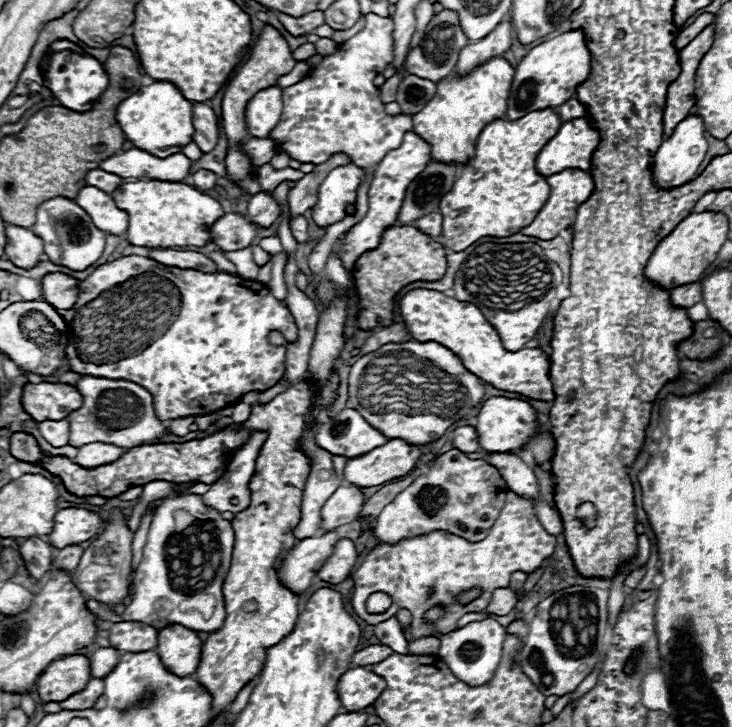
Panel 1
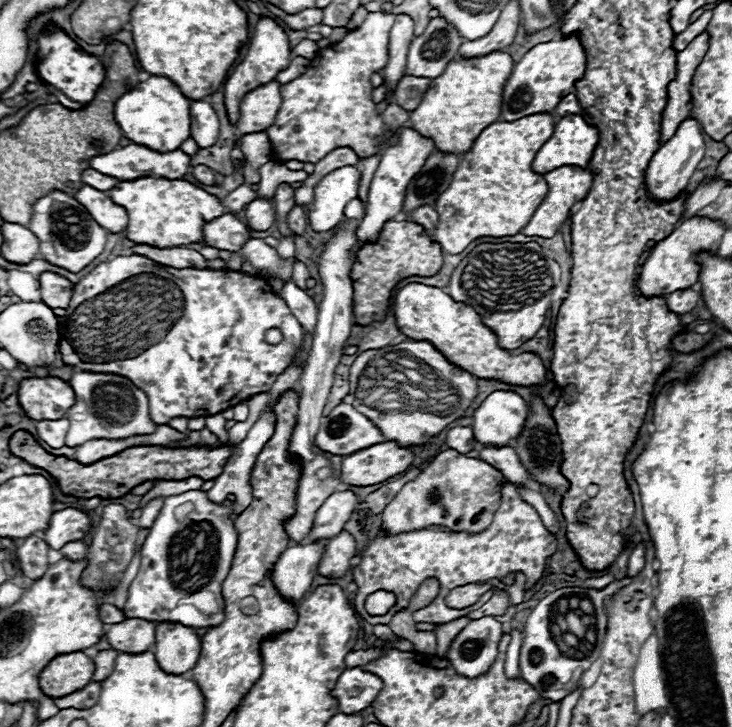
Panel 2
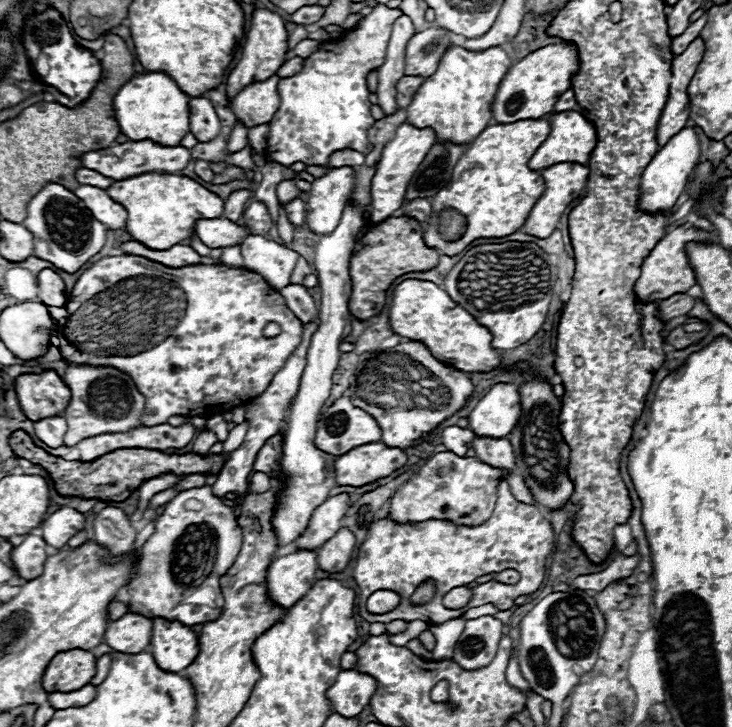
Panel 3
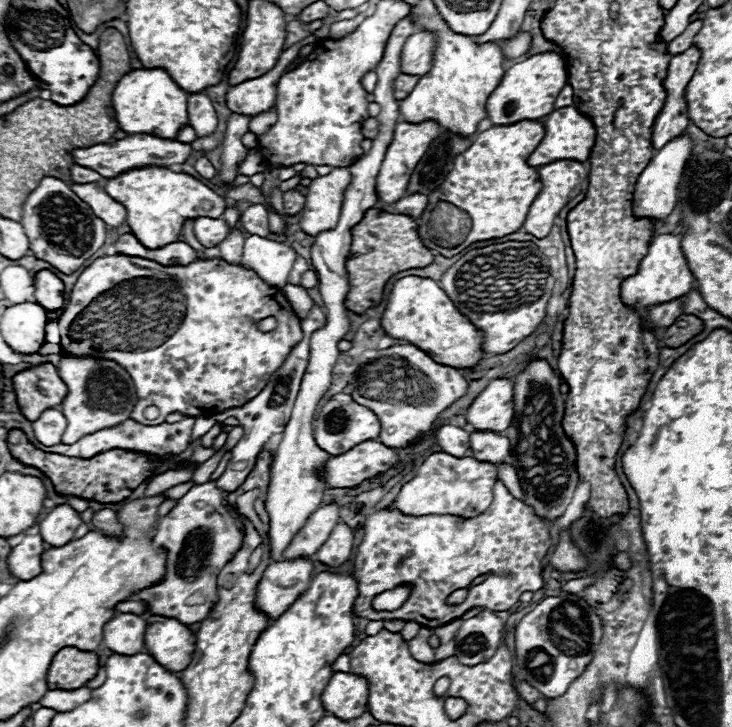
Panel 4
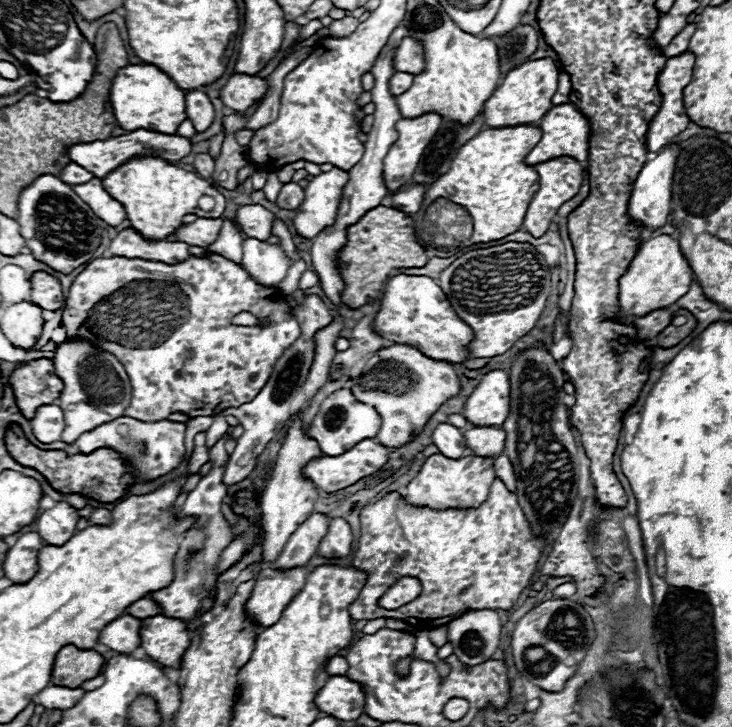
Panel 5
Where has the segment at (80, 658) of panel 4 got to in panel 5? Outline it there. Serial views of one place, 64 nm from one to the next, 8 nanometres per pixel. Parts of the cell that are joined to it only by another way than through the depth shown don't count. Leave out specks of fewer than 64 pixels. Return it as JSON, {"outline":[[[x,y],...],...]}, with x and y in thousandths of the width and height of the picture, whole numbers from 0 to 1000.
{"outline":[[[87,889],[71,916],[71,941],[107,946],[112,938],[131,933],[142,916],[142,905],[131,894],[109,894],[104,889]]]}

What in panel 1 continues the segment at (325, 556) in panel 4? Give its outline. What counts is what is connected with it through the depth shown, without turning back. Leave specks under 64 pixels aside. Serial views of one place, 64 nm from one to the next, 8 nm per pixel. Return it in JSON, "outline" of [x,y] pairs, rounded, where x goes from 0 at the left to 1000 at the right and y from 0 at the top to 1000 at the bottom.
{"outline":[[[467,740],[459,748],[454,765],[437,781],[434,795],[443,801],[451,801],[451,803],[462,803],[478,792],[478,787],[486,779],[486,770],[489,770],[489,759],[486,759],[484,746],[475,740]]]}

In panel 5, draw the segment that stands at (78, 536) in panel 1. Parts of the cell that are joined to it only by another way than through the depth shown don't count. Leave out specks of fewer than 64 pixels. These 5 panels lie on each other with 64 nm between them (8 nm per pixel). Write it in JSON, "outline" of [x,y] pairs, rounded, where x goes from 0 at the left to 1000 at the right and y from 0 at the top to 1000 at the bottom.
{"outline":[[[77,691],[74,699],[60,702],[52,715],[52,735],[57,743],[68,751],[85,751],[93,746],[101,732],[104,732],[104,718],[107,718],[107,702],[98,699],[93,691]]]}

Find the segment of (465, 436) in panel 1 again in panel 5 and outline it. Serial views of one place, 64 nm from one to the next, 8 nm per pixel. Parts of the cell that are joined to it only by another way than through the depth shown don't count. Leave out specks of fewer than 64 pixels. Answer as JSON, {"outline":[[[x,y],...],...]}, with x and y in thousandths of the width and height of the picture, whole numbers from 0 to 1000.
{"outline":[[[598,583],[590,597],[590,608],[612,630],[628,630],[631,622],[639,616],[628,589],[623,589],[617,583]]]}

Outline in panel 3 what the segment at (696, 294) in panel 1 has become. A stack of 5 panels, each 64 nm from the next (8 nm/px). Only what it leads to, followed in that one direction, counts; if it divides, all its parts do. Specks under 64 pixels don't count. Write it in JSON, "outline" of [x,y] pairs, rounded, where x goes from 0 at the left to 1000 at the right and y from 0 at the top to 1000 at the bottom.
{"outline":[[[937,402],[934,404],[921,404],[921,407],[902,415],[902,435],[910,443],[923,437],[923,435],[934,435],[948,424],[948,415],[951,413],[945,407],[940,407]]]}

